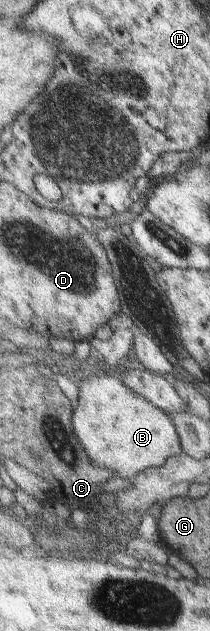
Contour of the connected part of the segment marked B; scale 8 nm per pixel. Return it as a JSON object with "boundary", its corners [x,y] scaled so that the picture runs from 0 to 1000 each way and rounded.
{"boundary":[[[519,580],[486,585],[471,593],[414,597],[395,609],[390,631],[362,642],[343,669],[371,685],[371,696],[438,726],[438,732],[476,740],[524,742],[576,758],[638,759],[705,742],[771,742],[810,726],[881,719],[867,694],[824,661],[790,655],[781,647],[714,637],[695,628],[610,615],[610,609],[590,609],[571,594],[543,593]]]}

